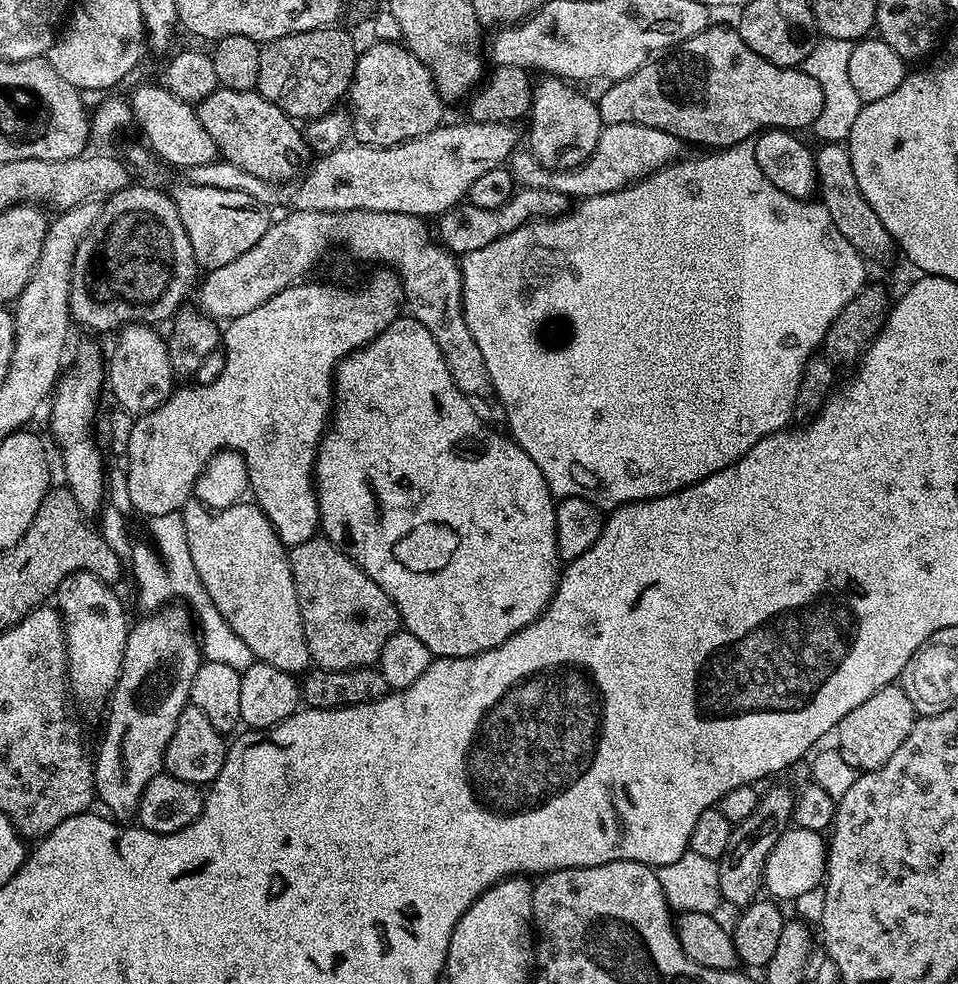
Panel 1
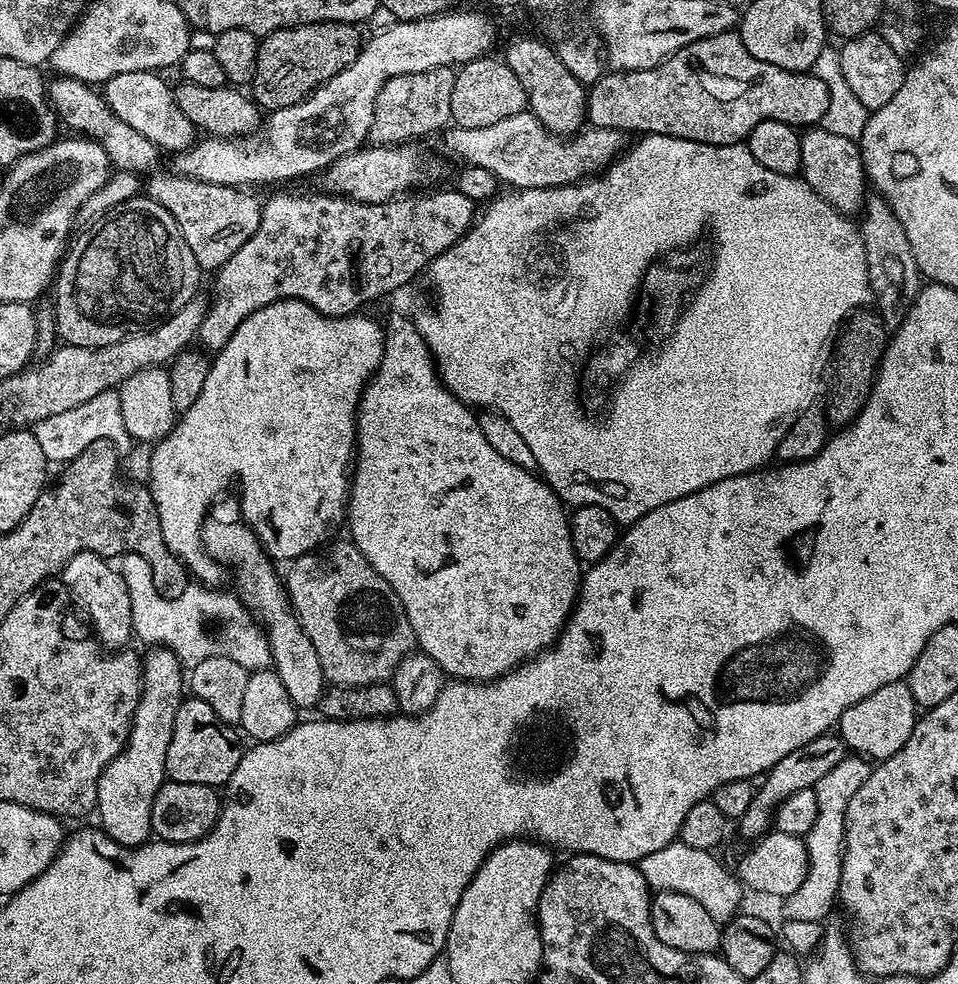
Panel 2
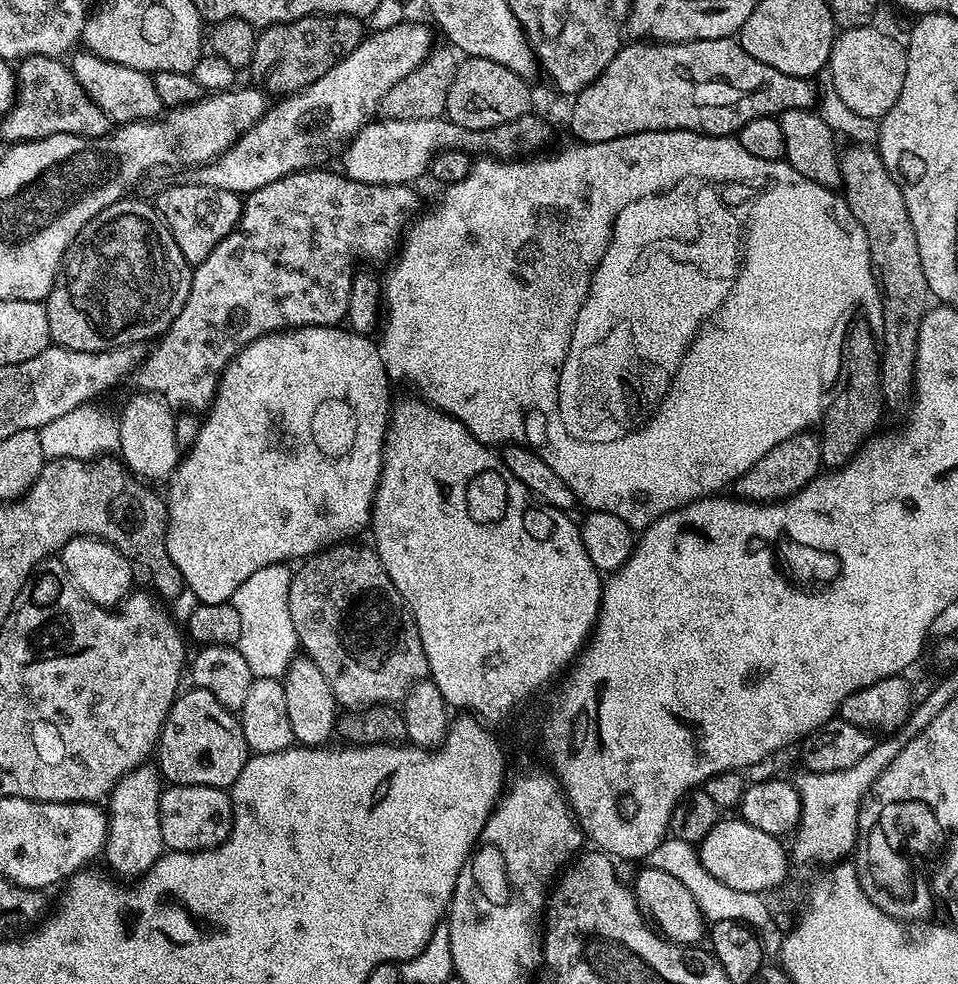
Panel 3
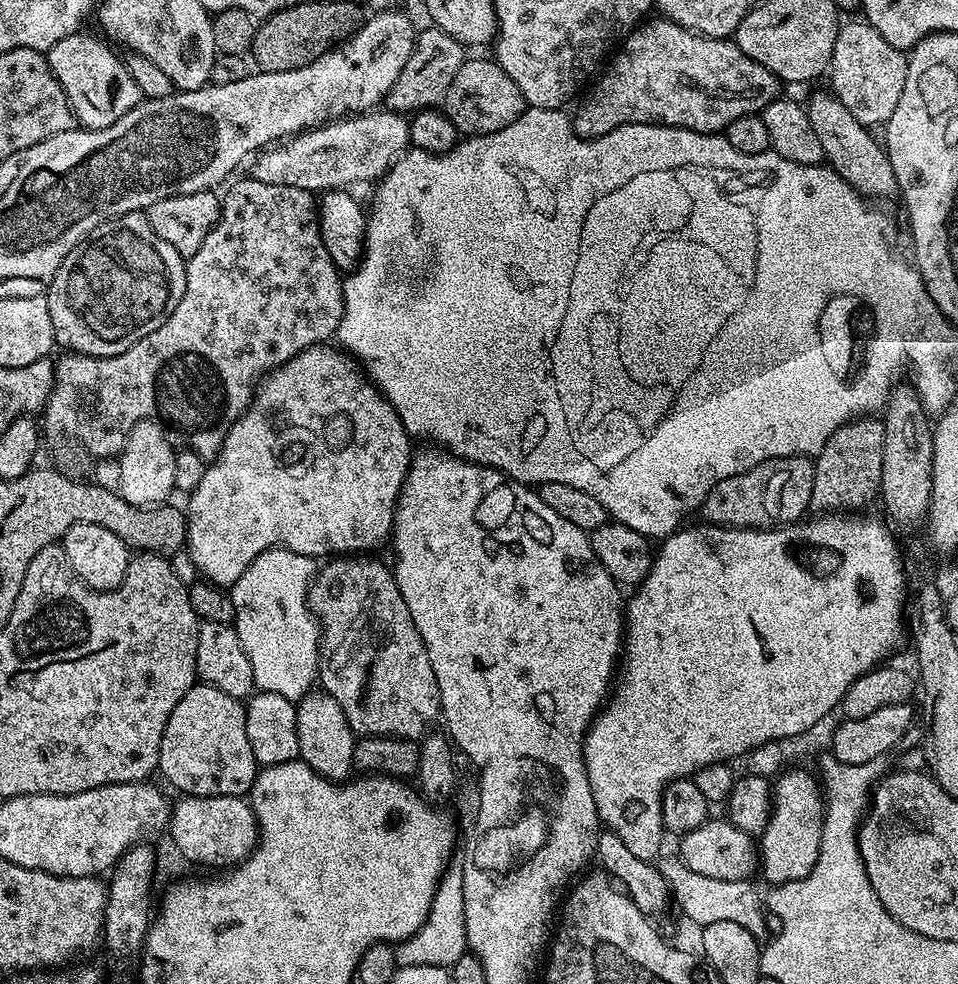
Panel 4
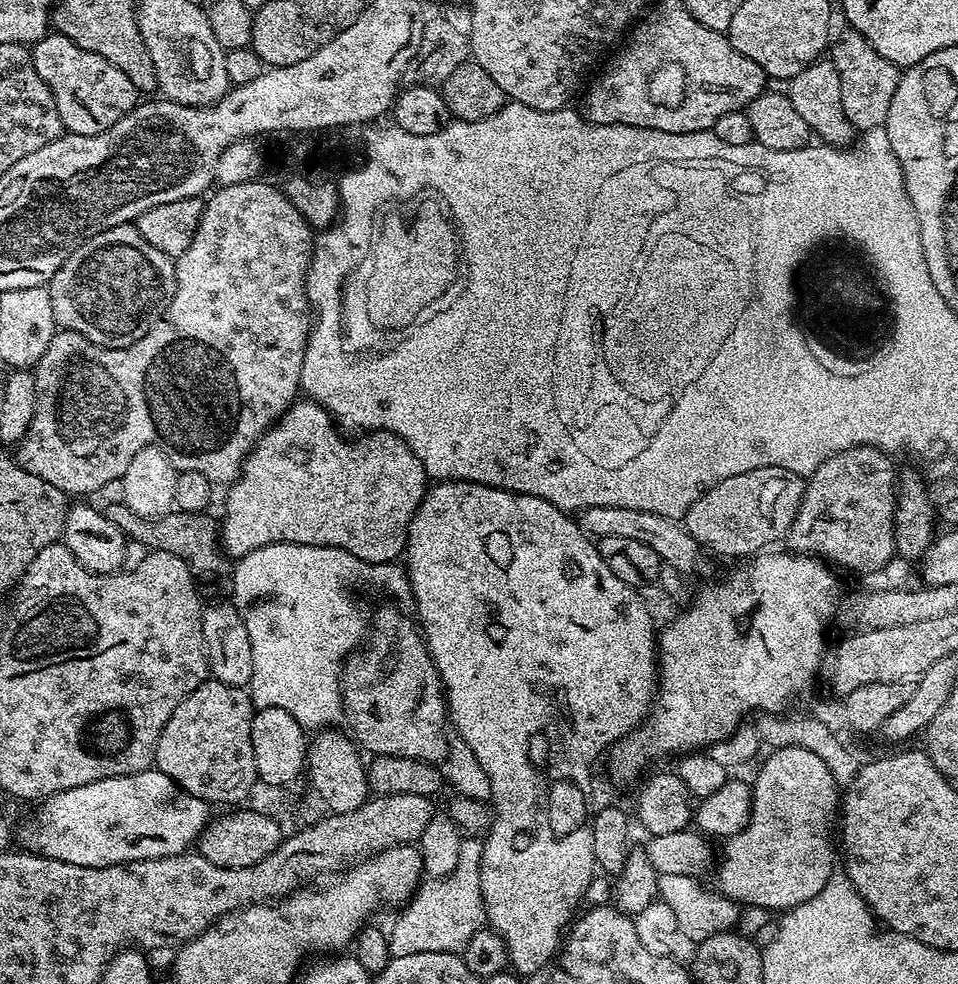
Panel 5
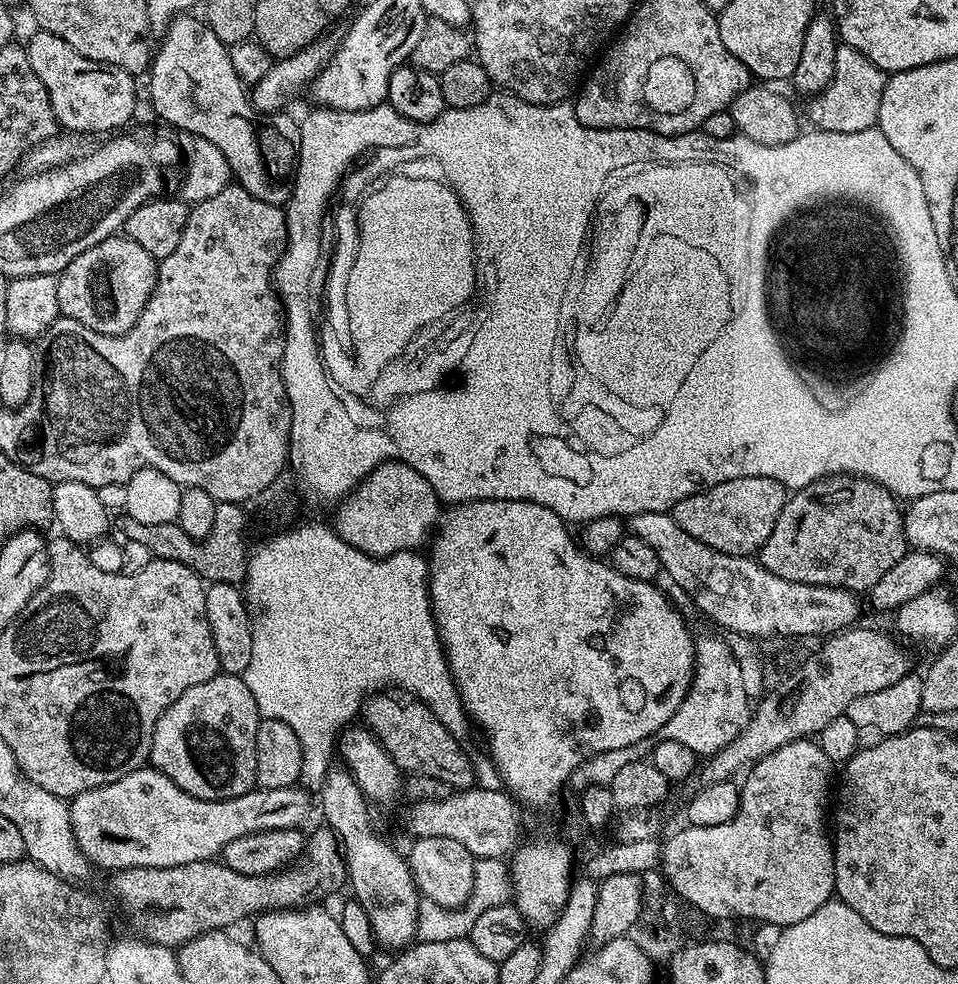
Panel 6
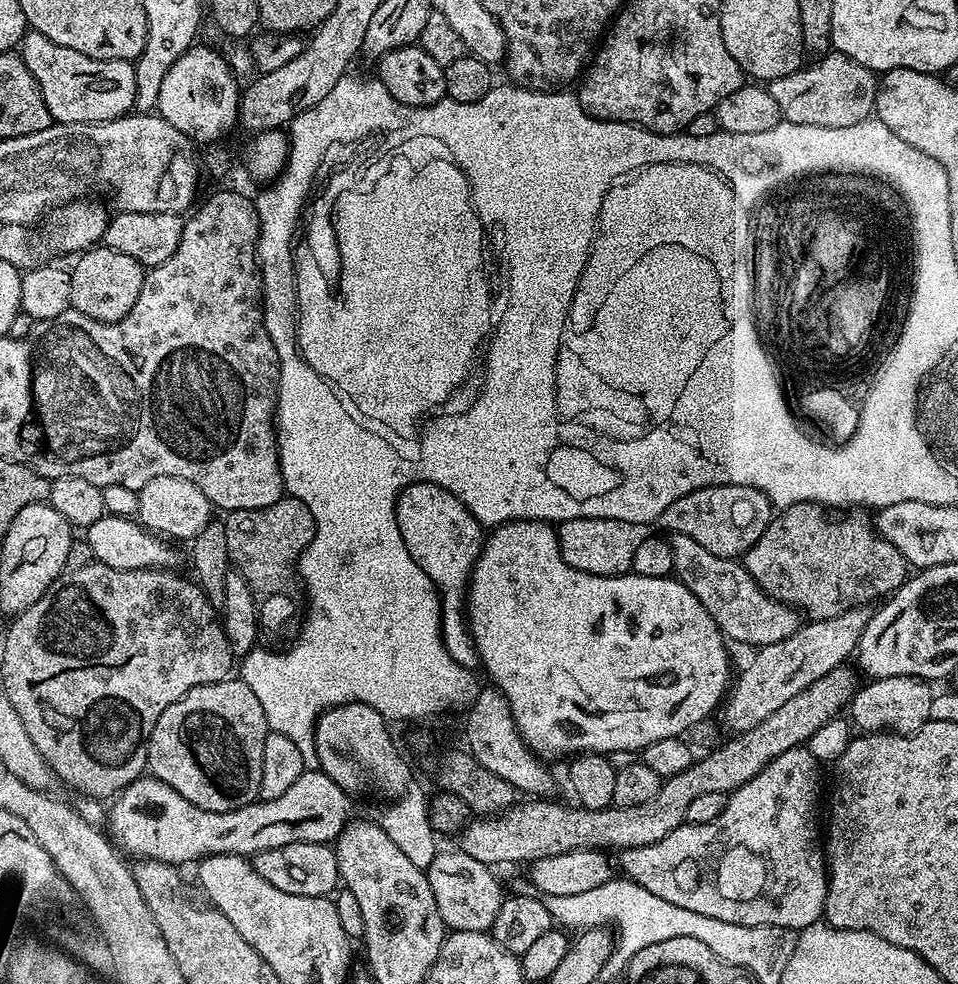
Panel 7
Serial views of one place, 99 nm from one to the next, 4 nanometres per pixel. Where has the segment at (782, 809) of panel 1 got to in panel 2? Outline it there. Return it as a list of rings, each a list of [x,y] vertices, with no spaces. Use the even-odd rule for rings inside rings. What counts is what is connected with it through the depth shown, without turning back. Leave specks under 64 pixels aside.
[[[836,734],[819,736],[806,742],[806,746],[798,746],[798,750],[790,750],[790,754],[786,754],[786,758],[782,758],[768,769],[766,775],[759,781],[761,784],[758,784],[754,798],[750,802],[750,810],[746,810],[746,814],[742,814],[739,818],[738,827],[741,834],[752,836],[751,838],[767,836],[774,824],[776,805],[790,798],[790,794],[798,794],[798,790],[814,788],[818,780],[829,774],[845,756],[844,742]]]

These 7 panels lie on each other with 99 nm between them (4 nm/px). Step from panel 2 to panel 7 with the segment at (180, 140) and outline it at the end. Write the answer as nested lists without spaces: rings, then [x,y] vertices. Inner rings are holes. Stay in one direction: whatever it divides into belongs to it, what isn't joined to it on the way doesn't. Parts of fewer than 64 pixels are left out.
[[[31,30],[25,32],[24,39],[18,45],[18,55],[26,62],[30,74],[40,87],[42,98],[57,124],[70,122],[102,122],[119,116],[127,116],[133,111],[136,102],[133,61],[99,61],[86,57],[75,50],[58,46]]]

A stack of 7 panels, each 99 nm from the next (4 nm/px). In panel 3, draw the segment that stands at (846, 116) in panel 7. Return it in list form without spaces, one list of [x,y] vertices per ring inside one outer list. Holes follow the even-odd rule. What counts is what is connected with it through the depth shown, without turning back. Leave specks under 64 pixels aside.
[[[876,26],[866,28],[846,28],[837,35],[832,44],[826,75],[834,82],[834,90],[838,90],[838,98],[854,110],[854,114],[862,114],[862,118],[874,118],[879,121],[898,102],[898,94],[902,94],[902,82],[906,82],[906,62],[908,53],[905,45],[900,44],[892,36],[879,32]]]

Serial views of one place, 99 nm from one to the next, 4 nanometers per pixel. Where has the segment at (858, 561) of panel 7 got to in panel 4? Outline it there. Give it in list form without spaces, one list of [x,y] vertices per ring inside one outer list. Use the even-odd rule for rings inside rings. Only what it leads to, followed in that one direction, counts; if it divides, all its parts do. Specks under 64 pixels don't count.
[[[864,414],[848,421],[822,446],[822,450],[814,457],[814,490],[812,491],[811,507],[820,514],[840,514],[845,510],[860,510],[863,504],[874,501],[880,495],[880,479],[882,478],[882,454],[886,450],[886,430],[883,419],[872,414]]]

